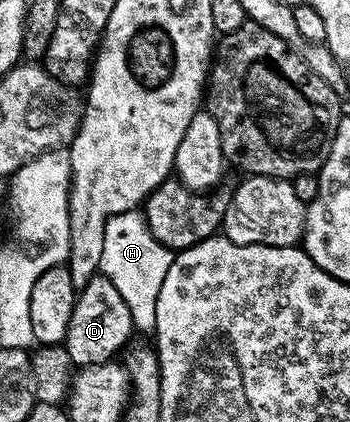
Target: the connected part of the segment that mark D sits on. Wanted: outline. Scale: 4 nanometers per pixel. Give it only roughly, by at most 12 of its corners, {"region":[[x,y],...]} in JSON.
{"region":[[103,274],[77,291],[63,345],[74,368],[108,363],[134,334]]}

